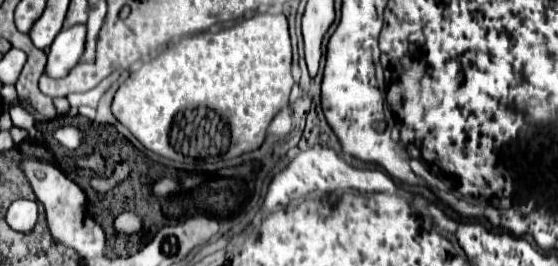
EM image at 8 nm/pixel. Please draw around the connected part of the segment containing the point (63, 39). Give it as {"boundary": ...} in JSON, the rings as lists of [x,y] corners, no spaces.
{"boundary":[[[74,24],[66,30],[62,30],[54,42],[48,48],[48,66],[46,70],[52,74],[52,78],[66,76],[82,56],[82,46],[86,40],[86,26]]]}

